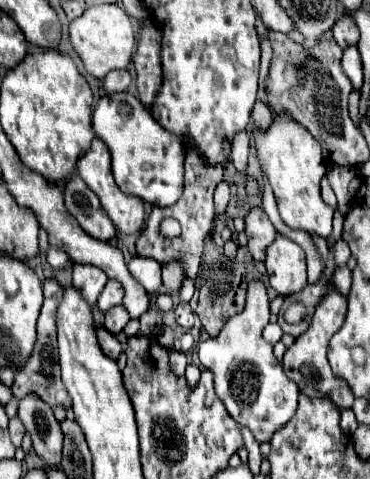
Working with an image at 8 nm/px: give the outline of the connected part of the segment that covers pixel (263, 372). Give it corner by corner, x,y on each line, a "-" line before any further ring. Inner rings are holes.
253,279
247,289
247,305
243,313
231,317
217,337
199,343
199,361
215,375
215,391
227,413
237,425
247,427
253,437
263,443
293,417
297,409
299,389
283,373
281,363
273,355
273,345
263,339
263,327
269,323
269,297
261,281

